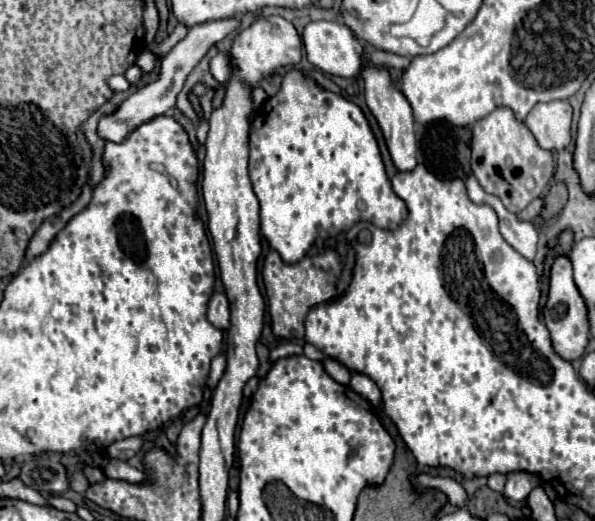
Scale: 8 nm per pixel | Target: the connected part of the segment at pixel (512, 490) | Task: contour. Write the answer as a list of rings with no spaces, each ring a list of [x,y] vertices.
[[[511,472],[507,476],[507,484],[505,484],[503,492],[507,498],[519,502],[519,500],[525,500],[535,486],[539,486],[537,476],[527,474],[527,472]]]

